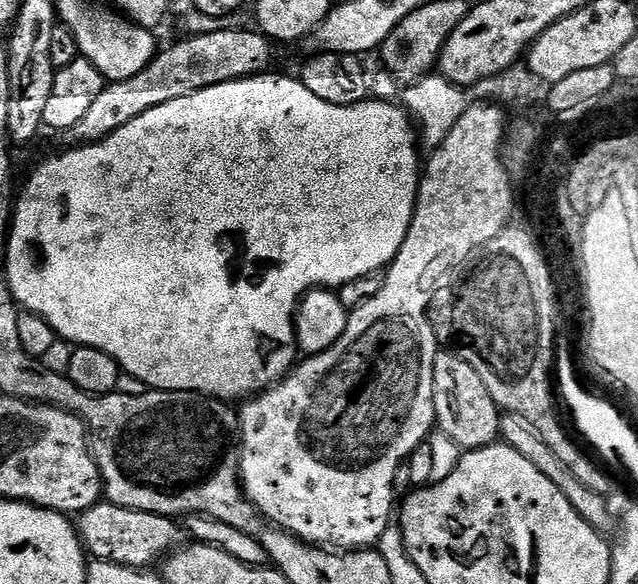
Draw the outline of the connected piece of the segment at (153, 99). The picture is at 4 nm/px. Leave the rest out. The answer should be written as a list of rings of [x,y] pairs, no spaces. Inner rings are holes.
[[[222,28],[210,34],[185,36],[182,42],[177,42],[166,50],[164,47],[150,60],[147,68],[143,68],[143,72],[135,72],[135,76],[127,80],[109,82],[103,92],[99,92],[99,96],[91,100],[87,113],[75,124],[71,124],[71,128],[63,131],[66,142],[64,145],[76,148],[102,142],[104,138],[111,136],[111,132],[123,128],[123,124],[131,124],[135,116],[143,116],[143,112],[159,104],[191,96],[191,92],[199,92],[215,84],[266,73],[272,67],[269,65],[273,62],[275,46],[264,34],[253,30]]]

